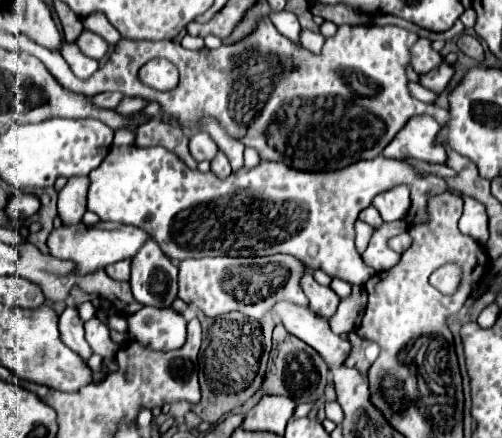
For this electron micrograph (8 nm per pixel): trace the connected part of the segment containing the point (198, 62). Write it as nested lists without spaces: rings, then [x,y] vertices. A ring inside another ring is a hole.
[[[264,16],[258,20],[256,28],[244,36],[242,40],[220,46],[216,50],[200,48],[200,50],[186,50],[180,46],[180,42],[172,40],[160,40],[160,42],[144,42],[144,40],[126,40],[122,38],[112,54],[108,56],[106,64],[98,68],[98,72],[92,74],[88,80],[78,80],[68,64],[58,58],[46,62],[46,48],[28,40],[18,38],[20,50],[40,58],[48,72],[68,90],[94,96],[100,92],[122,92],[126,96],[138,96],[148,102],[160,102],[162,112],[176,118],[182,126],[192,128],[202,116],[214,116],[220,120],[220,124],[228,130],[228,134],[234,134],[234,138],[240,138],[246,146],[252,146],[258,150],[262,160],[278,160],[286,162],[292,168],[298,170],[338,170],[342,166],[350,166],[358,160],[372,160],[378,154],[382,154],[384,146],[402,130],[404,122],[412,114],[432,114],[442,126],[448,122],[448,110],[442,110],[434,104],[424,104],[414,100],[408,94],[406,88],[406,72],[404,66],[410,64],[408,58],[408,46],[416,42],[416,34],[398,28],[398,26],[338,26],[338,32],[332,38],[326,38],[324,48],[320,54],[312,54],[302,46],[296,46],[292,40],[284,38],[274,24]],[[154,56],[168,58],[174,62],[180,70],[180,84],[168,92],[158,92],[154,88],[148,88],[138,80],[138,70],[152,60]],[[350,86],[362,86],[362,94],[356,94]]]

